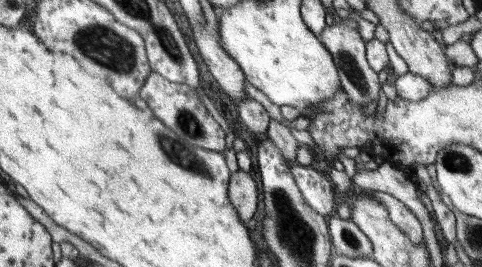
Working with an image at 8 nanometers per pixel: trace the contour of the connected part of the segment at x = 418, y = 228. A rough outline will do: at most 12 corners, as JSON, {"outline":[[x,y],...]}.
{"outline":[[381,191],[371,193],[390,219],[415,244],[422,224],[404,202]]}

